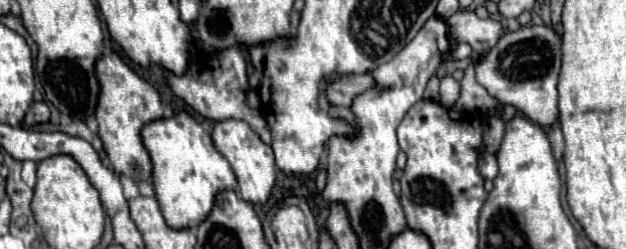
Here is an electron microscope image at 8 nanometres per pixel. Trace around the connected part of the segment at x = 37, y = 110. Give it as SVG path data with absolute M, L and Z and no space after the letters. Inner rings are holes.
M35 102L33 108L31 108L31 110L27 112L27 116L25 116L25 124L27 124L27 126L43 124L43 122L49 122L49 116L51 116L51 112L49 112L47 104L45 104L45 102Z

